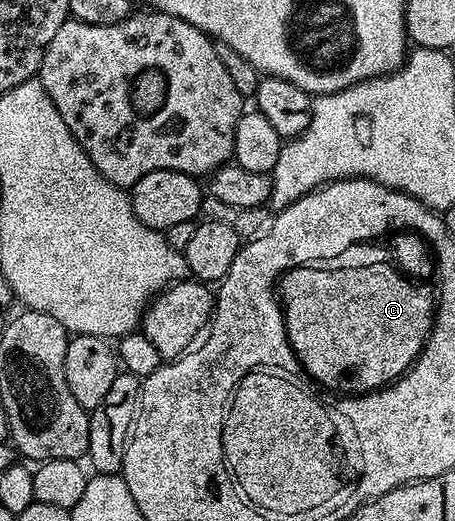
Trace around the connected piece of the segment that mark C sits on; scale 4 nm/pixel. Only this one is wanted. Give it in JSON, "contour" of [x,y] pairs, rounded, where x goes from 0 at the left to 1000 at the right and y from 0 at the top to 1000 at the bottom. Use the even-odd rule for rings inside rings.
{"contour":[[[657,514],[648,528],[629,528],[615,534],[618,562],[613,576],[618,591],[626,595],[626,633],[631,635],[635,656],[644,668],[644,678],[653,683],[653,701],[666,710],[668,722],[677,726],[681,733],[708,739],[714,747],[734,747],[736,752],[749,754],[741,758],[791,758],[798,754],[818,754],[822,747],[842,747],[875,724],[884,724],[886,718],[899,710],[908,701],[908,691],[925,679],[925,670],[934,664],[934,653],[941,651],[943,639],[952,631],[952,620],[956,614],[956,603],[943,593],[943,562],[934,562],[934,555],[916,555],[916,547],[899,547],[899,539],[886,537],[879,514],[824,516],[820,528],[811,528],[811,520],[793,520],[789,536],[732,536],[736,528],[723,528],[723,524],[701,524],[701,520],[666,520]],[[679,532],[701,532],[701,589],[688,585],[688,597],[679,589],[679,578],[675,578],[675,589],[666,585],[662,578],[662,559],[666,559],[666,547],[662,539],[670,536],[679,539]]]}

